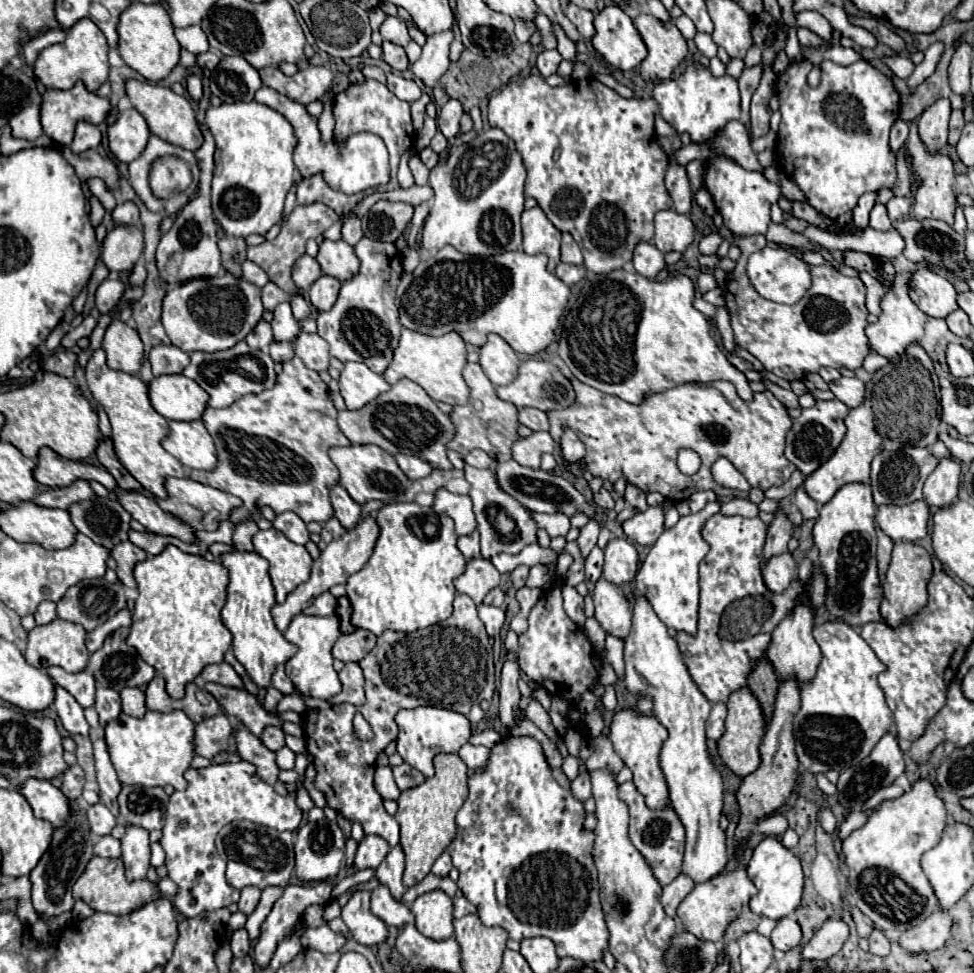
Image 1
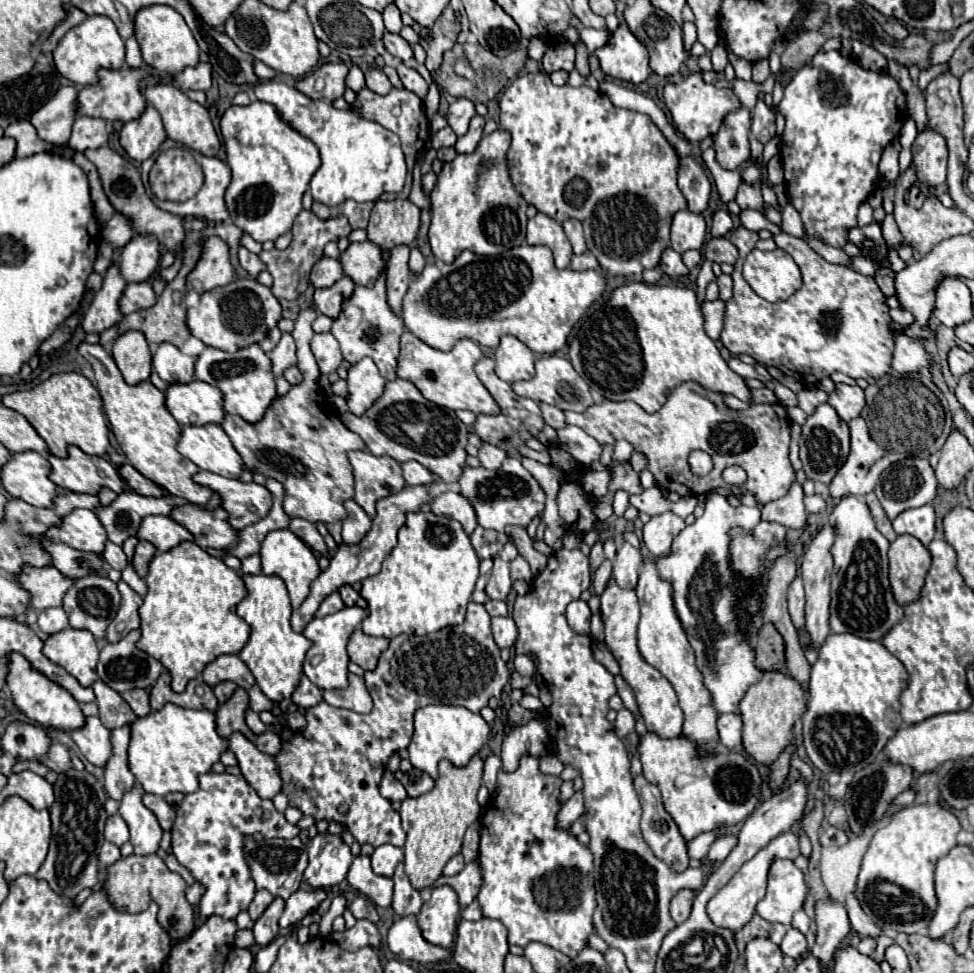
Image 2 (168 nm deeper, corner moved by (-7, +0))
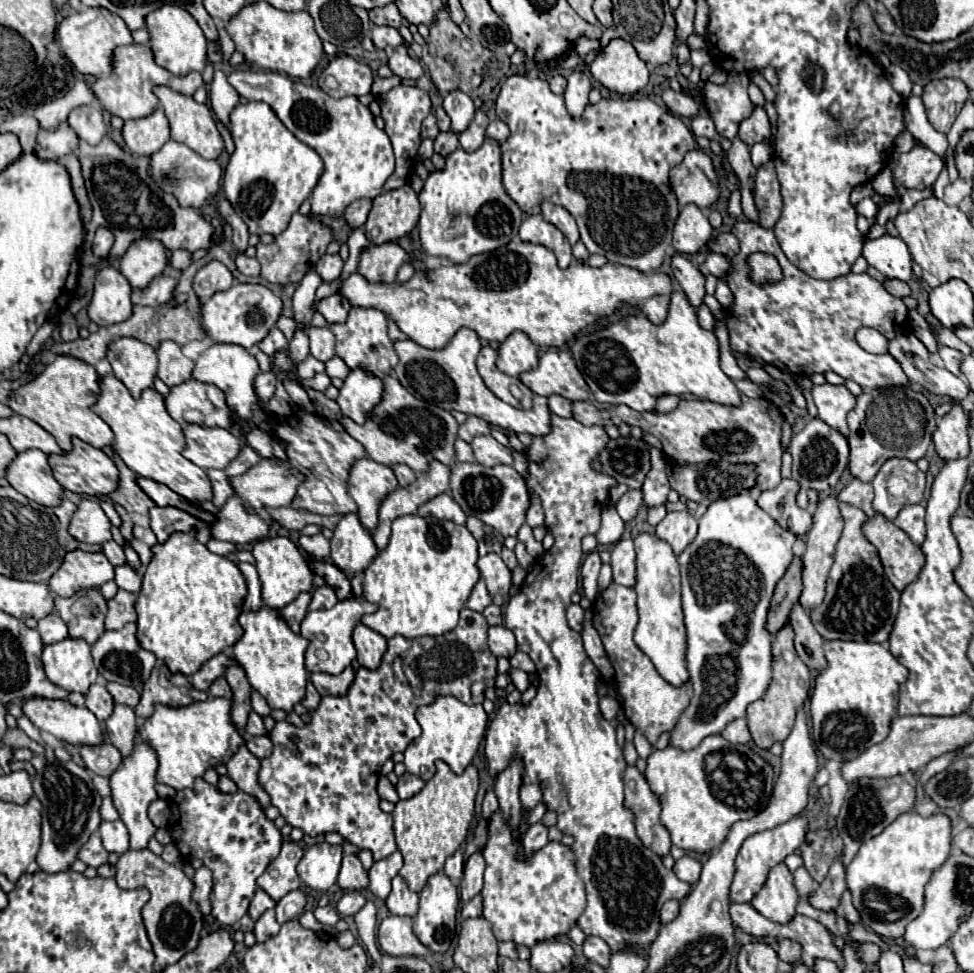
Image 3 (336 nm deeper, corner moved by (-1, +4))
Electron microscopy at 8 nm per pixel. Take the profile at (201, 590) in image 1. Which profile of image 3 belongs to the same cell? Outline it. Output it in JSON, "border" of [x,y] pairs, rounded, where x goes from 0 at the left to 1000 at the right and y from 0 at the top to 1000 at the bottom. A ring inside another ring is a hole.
{"border":[[[177,548],[168,560],[156,562],[156,575],[148,589],[146,605],[140,616],[142,630],[142,661],[156,669],[164,679],[168,679],[175,692],[197,694],[203,686],[216,675],[224,673],[232,665],[238,665],[251,651],[244,640],[244,630],[248,628],[248,620],[253,614],[253,597],[234,572],[220,570],[211,564],[211,560],[203,558],[197,548]]]}

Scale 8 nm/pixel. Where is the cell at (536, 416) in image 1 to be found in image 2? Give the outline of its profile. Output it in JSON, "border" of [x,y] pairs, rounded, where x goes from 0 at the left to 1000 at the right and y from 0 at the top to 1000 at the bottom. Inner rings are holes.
{"border":[[[554,414],[554,420],[556,420],[556,429],[559,433],[569,439],[569,441],[577,441],[581,439],[581,431],[579,431],[579,422],[569,418],[569,416],[563,416],[563,414]]]}

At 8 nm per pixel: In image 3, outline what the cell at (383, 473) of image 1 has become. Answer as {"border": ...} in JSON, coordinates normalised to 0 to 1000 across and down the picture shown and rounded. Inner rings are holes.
{"border":[[[380,470],[368,472],[359,482],[357,507],[368,519],[368,531],[378,546],[388,540],[388,519],[400,507],[409,503],[402,480],[386,476]]]}

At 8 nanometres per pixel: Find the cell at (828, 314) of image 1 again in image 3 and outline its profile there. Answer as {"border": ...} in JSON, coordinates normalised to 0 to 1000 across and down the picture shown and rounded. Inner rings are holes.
{"border":[[[766,225],[756,227],[752,239],[760,248],[760,260],[752,264],[747,279],[747,295],[754,303],[752,326],[758,328],[758,332],[745,332],[752,361],[770,363],[811,385],[832,387],[836,383],[856,381],[867,390],[879,392],[887,402],[932,394],[922,371],[914,365],[895,365],[877,348],[877,342],[883,336],[895,336],[910,348],[918,348],[920,342],[928,340],[933,319],[926,307],[916,305],[906,291],[891,281],[869,281],[854,289],[828,283],[801,258],[795,237],[784,235],[780,229]],[[776,258],[797,262],[805,279],[805,289],[786,295],[770,291],[766,264]]]}

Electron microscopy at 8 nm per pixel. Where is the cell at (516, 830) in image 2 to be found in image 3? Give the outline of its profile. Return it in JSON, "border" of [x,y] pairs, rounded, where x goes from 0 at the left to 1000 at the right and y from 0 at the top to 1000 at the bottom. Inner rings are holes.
{"border":[[[509,831],[501,842],[501,864],[495,873],[499,883],[495,940],[507,951],[507,961],[511,967],[528,967],[546,973],[552,967],[581,961],[600,938],[602,920],[587,871],[565,864],[546,879],[538,877],[534,864],[544,850],[542,838],[544,834],[536,831],[536,844],[532,850],[534,860],[528,860],[528,852],[520,844],[515,831]]]}

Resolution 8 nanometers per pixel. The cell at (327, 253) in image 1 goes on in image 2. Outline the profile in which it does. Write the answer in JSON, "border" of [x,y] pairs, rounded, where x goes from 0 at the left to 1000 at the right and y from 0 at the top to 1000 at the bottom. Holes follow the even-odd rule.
{"border":[[[380,248],[359,250],[359,254],[351,260],[349,270],[353,274],[353,281],[366,293],[376,295],[382,295],[388,283],[396,276],[396,270],[392,270],[392,256]]]}

